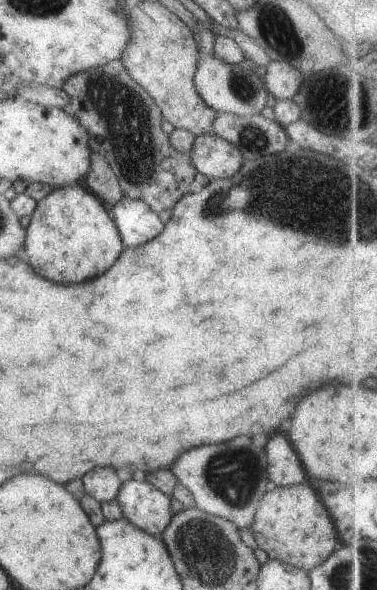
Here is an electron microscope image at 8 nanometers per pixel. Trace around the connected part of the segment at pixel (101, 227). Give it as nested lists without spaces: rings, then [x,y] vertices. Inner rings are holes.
[[[76,185],[53,189],[40,198],[24,234],[24,261],[38,276],[60,284],[84,282],[104,274],[124,248],[109,207],[94,193]]]

